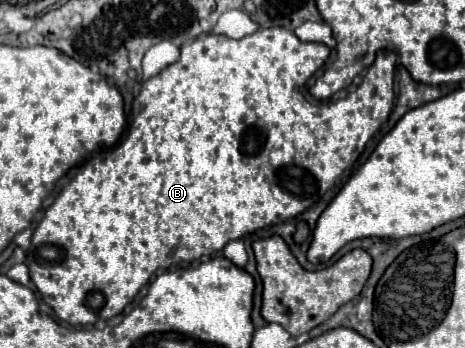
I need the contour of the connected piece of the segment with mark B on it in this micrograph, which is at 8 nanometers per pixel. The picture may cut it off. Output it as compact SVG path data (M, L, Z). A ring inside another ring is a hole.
M258 28L254 34L248 34L240 40L232 40L218 34L206 34L206 38L196 38L194 42L188 42L180 48L180 60L164 68L158 76L146 80L142 84L140 94L134 98L132 104L132 126L128 130L128 136L122 144L96 154L92 160L88 160L80 172L72 178L72 182L58 194L54 204L46 210L42 222L34 230L32 246L26 252L30 278L36 284L38 292L42 294L44 302L56 312L56 316L70 324L70 326L86 326L96 324L98 320L108 320L112 316L118 316L138 294L138 290L150 280L150 276L156 270L168 270L170 266L176 266L180 262L194 262L204 256L212 256L214 252L220 252L228 242L238 240L246 234L256 232L258 228L290 220L304 210L308 210L312 204L318 202L336 182L336 178L350 168L364 144L372 138L372 134L386 122L390 116L390 110L394 106L394 68L396 68L396 54L392 50L380 50L376 54L374 64L367 69L366 76L358 90L351 91L347 97L336 102L311 103L304 98L300 90L304 90L306 80L322 68L322 64L328 58L328 46L316 44L316 42L302 42L296 38L292 30L286 28Z

